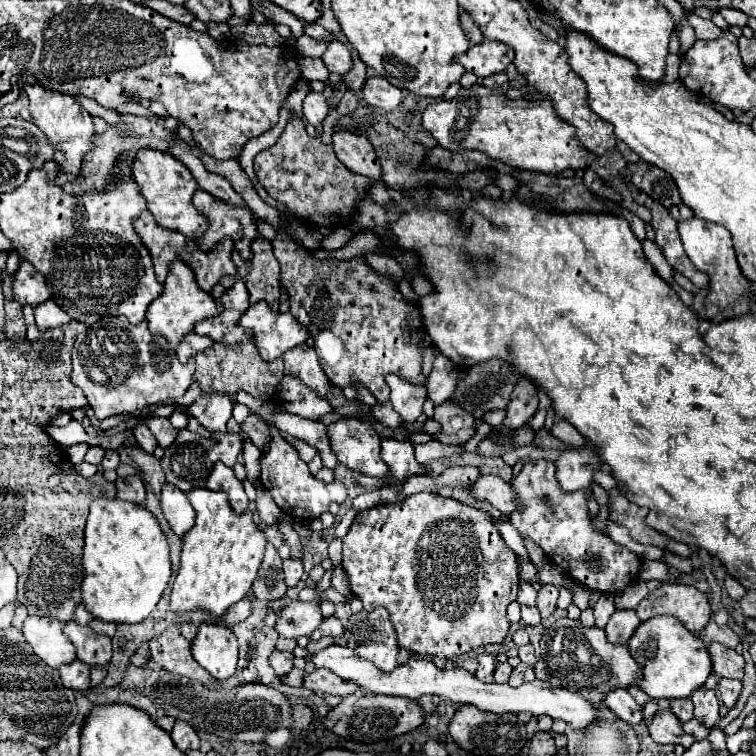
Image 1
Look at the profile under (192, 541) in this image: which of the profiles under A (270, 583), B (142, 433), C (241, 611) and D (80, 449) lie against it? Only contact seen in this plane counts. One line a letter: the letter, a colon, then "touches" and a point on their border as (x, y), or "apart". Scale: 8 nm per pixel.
A: touches (258, 568)
B: apart
C: touches (232, 605)
D: apart

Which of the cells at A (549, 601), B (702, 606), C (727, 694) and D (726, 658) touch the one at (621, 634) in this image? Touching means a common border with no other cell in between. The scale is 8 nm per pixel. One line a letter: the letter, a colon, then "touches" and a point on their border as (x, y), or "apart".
A: apart
B: touches (637, 615)
C: apart
D: apart

